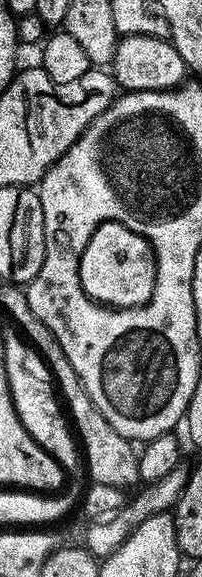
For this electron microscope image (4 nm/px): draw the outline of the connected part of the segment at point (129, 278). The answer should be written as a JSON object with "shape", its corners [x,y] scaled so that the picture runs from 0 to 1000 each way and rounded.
{"shape":[[[525,383],[421,425],[386,475],[411,504],[490,527],[550,534],[718,529],[767,497],[762,432],[683,402],[589,383]]]}

